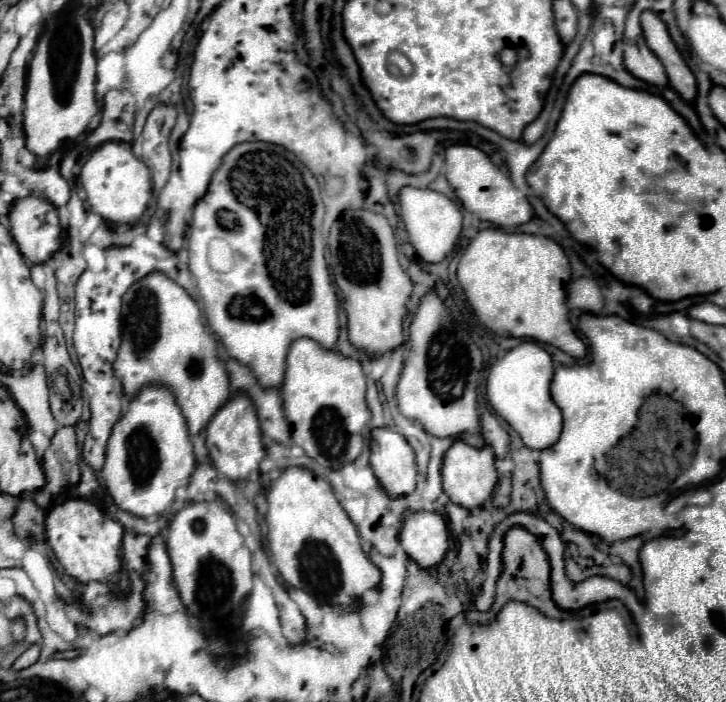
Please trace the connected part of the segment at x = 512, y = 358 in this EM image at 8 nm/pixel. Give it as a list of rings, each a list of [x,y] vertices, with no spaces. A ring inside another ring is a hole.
[[[521,342],[519,346],[511,348],[491,366],[487,376],[487,400],[491,402],[493,410],[509,422],[509,426],[521,436],[527,448],[539,452],[543,448],[551,448],[563,430],[559,406],[551,400],[551,376],[553,360],[549,352],[543,350],[537,342]]]

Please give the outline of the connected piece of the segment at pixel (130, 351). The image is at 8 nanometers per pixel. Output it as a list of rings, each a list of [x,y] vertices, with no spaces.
[[[151,272],[137,280],[127,294],[123,296],[123,312],[121,312],[121,346],[117,352],[117,360],[113,364],[115,376],[121,380],[127,396],[135,396],[143,386],[163,384],[173,390],[177,396],[177,404],[187,420],[189,432],[201,432],[211,416],[229,400],[229,376],[223,360],[217,356],[217,342],[213,340],[211,328],[205,326],[201,310],[197,302],[167,274]]]

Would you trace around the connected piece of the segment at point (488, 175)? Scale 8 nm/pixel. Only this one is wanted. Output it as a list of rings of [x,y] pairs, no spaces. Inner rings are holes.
[[[453,144],[445,152],[445,166],[447,166],[445,176],[451,188],[455,190],[457,198],[461,200],[463,208],[477,214],[481,220],[493,222],[495,226],[501,228],[515,228],[533,218],[533,208],[527,196],[513,186],[511,178],[503,174],[483,150],[467,144]]]

